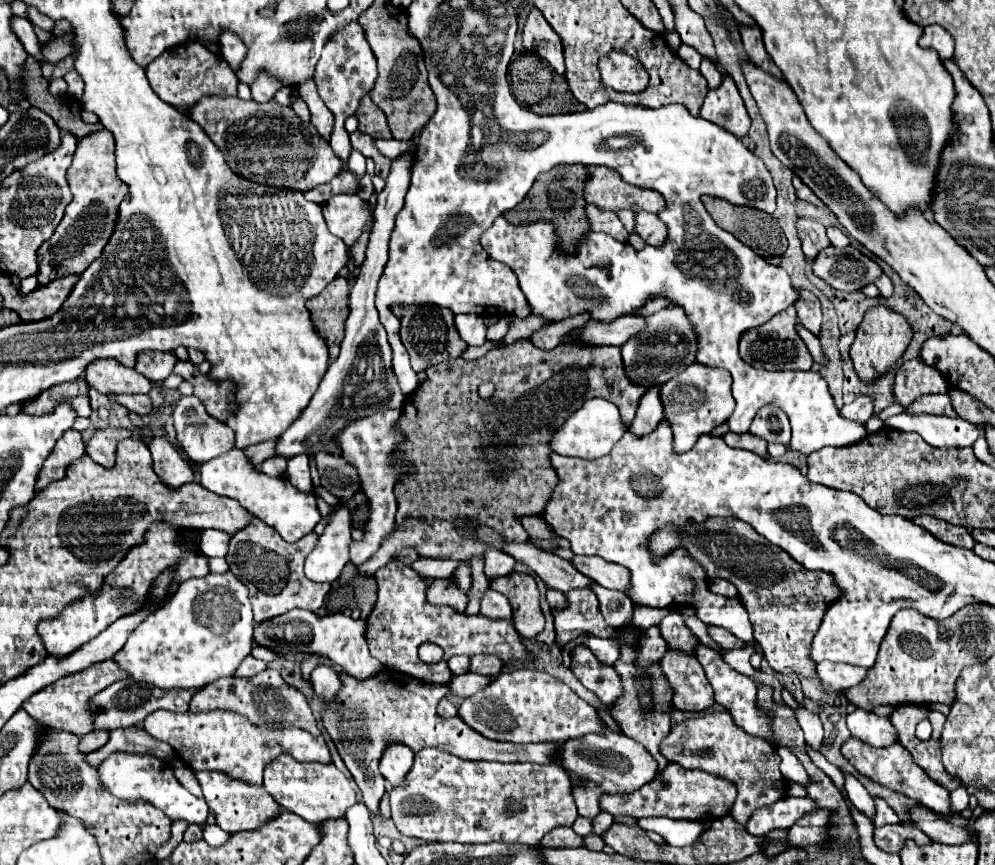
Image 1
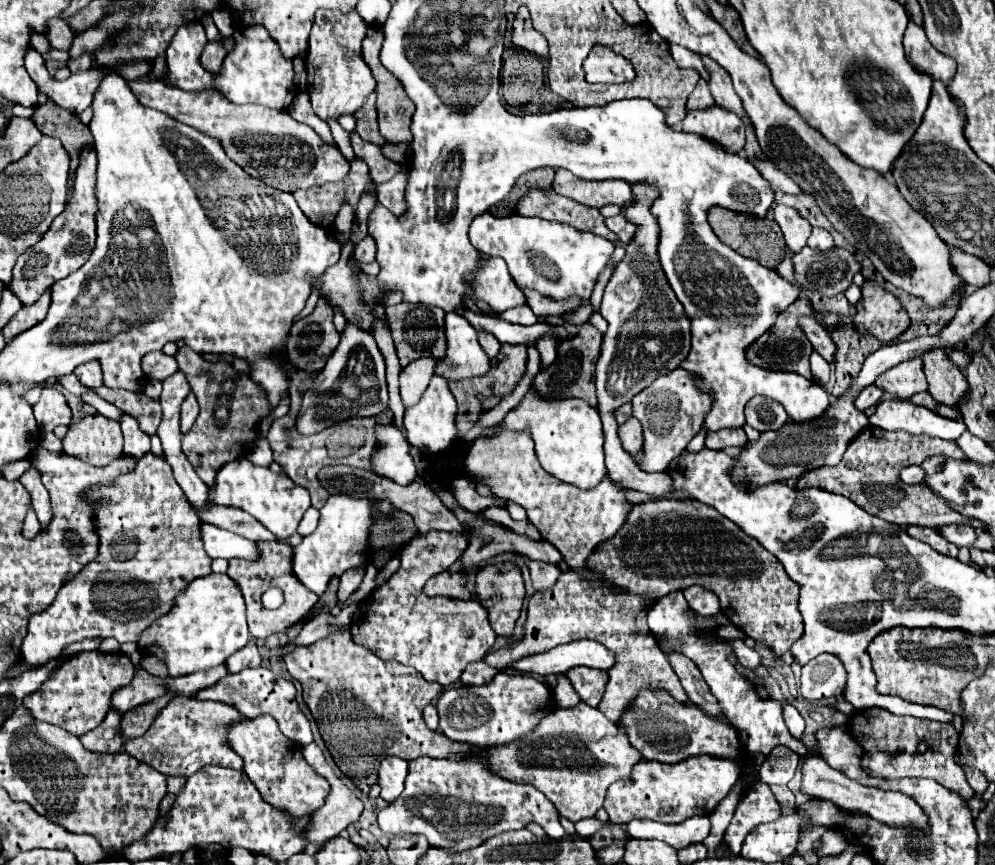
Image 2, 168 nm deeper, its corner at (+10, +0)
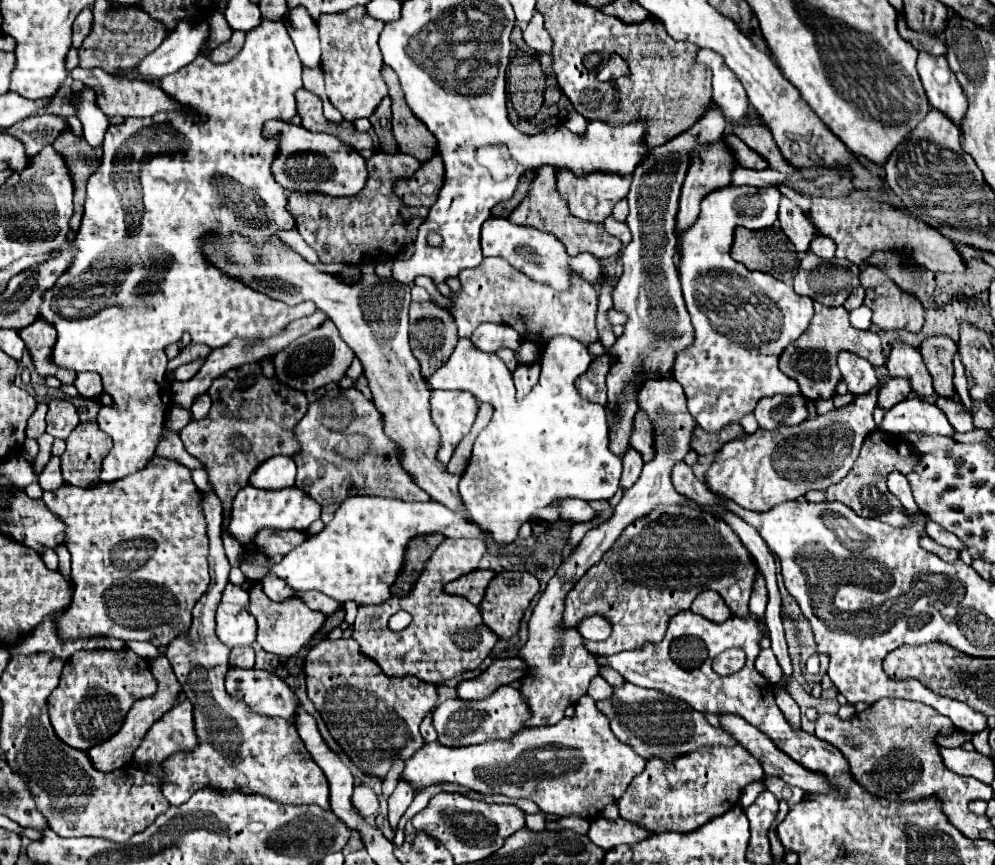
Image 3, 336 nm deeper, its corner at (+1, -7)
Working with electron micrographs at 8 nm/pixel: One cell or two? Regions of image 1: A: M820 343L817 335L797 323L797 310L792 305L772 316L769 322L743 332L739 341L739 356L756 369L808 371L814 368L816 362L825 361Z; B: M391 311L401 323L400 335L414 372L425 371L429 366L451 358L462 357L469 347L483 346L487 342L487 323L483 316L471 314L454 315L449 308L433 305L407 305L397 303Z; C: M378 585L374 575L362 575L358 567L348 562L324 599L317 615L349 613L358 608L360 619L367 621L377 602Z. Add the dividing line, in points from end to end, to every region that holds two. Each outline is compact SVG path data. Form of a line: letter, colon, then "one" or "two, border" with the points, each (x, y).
A: two, border (797, 323), (794, 328), (808, 353), (816, 361)
B: two, border (455, 315), (454, 326), (468, 347)
C: one

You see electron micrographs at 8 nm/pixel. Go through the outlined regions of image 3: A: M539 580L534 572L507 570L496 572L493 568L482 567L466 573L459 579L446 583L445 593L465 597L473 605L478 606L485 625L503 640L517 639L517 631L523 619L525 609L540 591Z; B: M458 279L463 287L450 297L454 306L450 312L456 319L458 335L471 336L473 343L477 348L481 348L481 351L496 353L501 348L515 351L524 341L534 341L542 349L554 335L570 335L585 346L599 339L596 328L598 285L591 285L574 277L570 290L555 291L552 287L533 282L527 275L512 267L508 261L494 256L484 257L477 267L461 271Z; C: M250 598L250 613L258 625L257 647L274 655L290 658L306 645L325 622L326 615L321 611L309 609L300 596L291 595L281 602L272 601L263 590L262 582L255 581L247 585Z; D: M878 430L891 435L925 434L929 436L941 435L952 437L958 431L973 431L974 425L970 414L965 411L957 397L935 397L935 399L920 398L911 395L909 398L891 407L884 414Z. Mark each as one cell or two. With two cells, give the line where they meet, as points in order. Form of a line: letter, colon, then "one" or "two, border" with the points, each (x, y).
A: two, border (496, 572), (485, 587), (479, 605)
B: two, border (471, 335), (480, 322), (503, 322), (509, 324), (524, 340)
C: one
D: two, border (933, 399), (934, 404), (956, 430)

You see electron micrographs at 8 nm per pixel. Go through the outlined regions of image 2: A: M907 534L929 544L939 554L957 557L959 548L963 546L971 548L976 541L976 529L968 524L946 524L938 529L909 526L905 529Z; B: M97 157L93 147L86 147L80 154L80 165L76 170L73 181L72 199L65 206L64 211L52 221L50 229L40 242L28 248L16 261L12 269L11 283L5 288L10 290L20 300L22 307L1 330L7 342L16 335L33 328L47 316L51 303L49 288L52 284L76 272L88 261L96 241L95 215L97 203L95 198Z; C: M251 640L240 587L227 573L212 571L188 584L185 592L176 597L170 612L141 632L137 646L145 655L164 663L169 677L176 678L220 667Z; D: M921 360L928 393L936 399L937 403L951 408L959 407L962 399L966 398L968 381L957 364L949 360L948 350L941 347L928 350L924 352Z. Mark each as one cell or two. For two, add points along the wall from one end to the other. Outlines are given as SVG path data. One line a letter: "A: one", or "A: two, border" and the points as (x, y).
A: two, border (937, 529), (945, 539), (958, 548)
B: two, border (48, 291), (31, 305), (23, 307)
C: one
D: one

